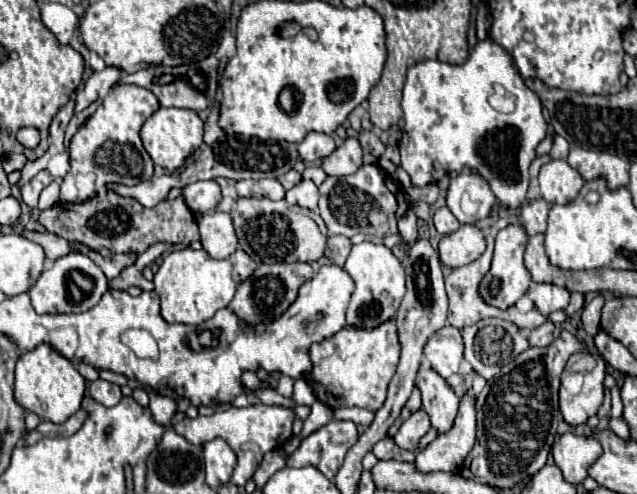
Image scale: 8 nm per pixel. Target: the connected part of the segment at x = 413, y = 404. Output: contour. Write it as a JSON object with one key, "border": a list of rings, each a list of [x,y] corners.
{"border":[[[414,388],[414,390],[412,390],[410,400],[406,402],[406,406],[404,406],[404,410],[402,410],[402,416],[400,416],[400,418],[394,422],[394,426],[390,428],[390,432],[388,432],[388,434],[392,436],[392,434],[396,432],[396,428],[398,428],[398,426],[400,426],[400,424],[402,424],[402,422],[404,422],[404,420],[406,420],[406,418],[412,414],[412,412],[416,412],[418,408],[420,408],[420,390],[418,390],[418,388]]]}

